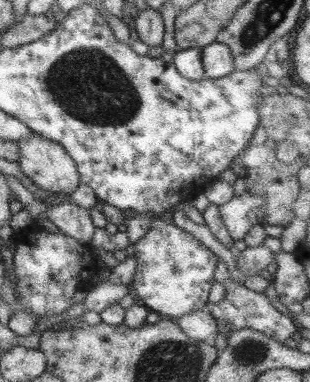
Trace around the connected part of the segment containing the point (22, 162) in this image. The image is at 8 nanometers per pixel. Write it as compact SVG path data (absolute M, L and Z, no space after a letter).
M32 131L27 137L17 140L20 147L18 162L21 171L26 174L36 186L54 193L70 194L81 183L81 176L77 171L74 160L66 153L66 150L56 141L40 136L40 133Z

